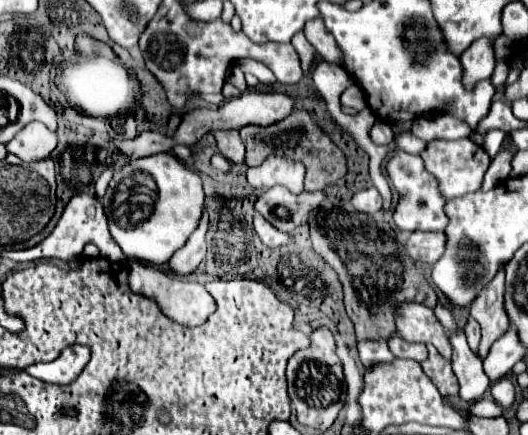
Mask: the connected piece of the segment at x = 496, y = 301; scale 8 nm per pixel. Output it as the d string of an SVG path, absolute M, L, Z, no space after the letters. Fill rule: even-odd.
M500 267L500 273L496 273L496 277L478 293L476 301L472 301L471 315L481 328L480 357L484 359L492 343L510 325L504 309L504 267Z

